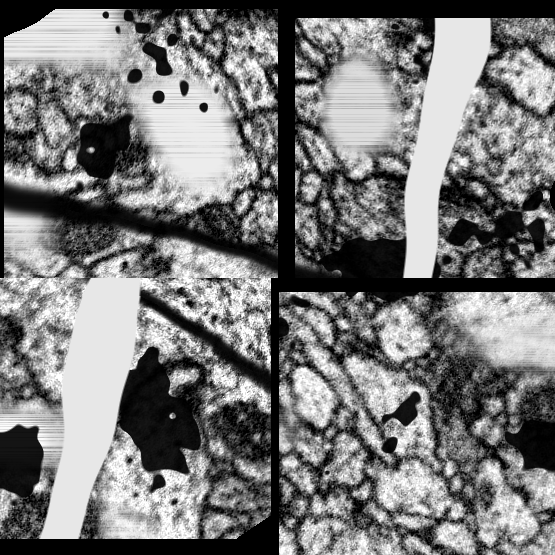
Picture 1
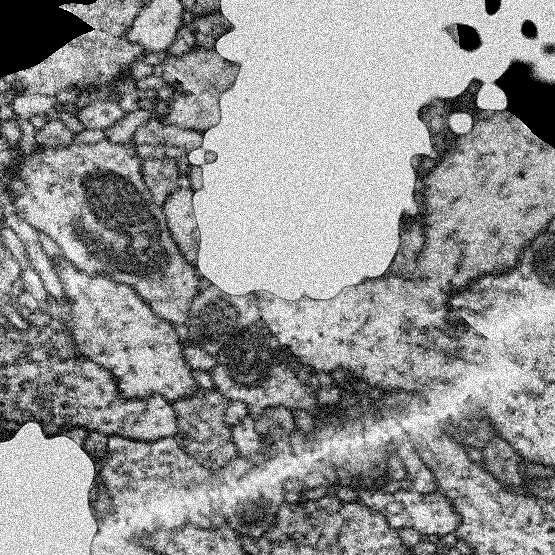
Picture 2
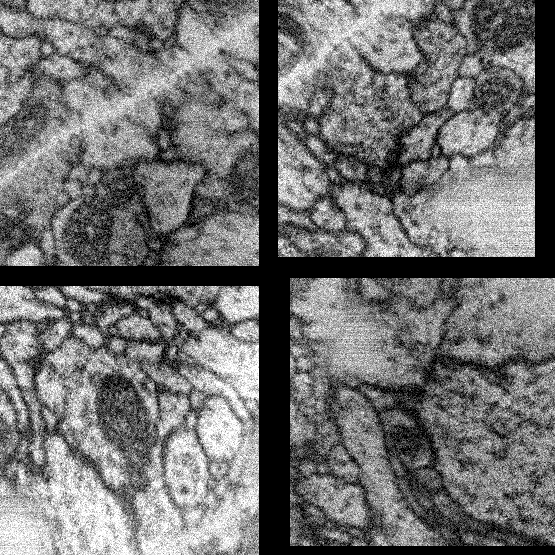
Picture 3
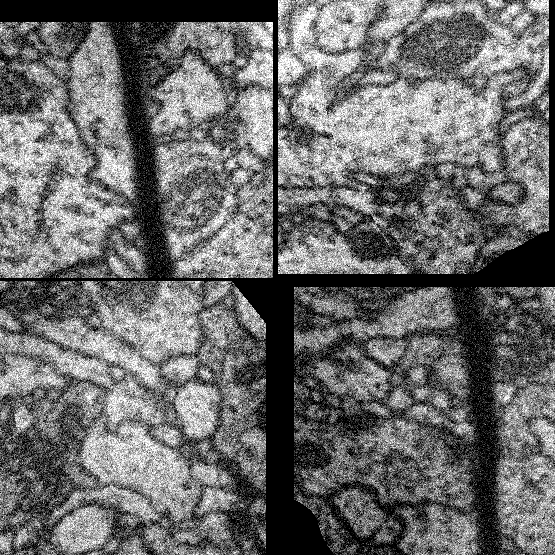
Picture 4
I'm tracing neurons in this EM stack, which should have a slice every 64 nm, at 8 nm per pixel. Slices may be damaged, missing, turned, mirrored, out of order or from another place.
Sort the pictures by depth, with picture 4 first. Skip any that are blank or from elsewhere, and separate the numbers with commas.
4, 3, 2, 1

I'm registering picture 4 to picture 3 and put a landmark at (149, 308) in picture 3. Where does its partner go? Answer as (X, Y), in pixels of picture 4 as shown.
(241, 507)

